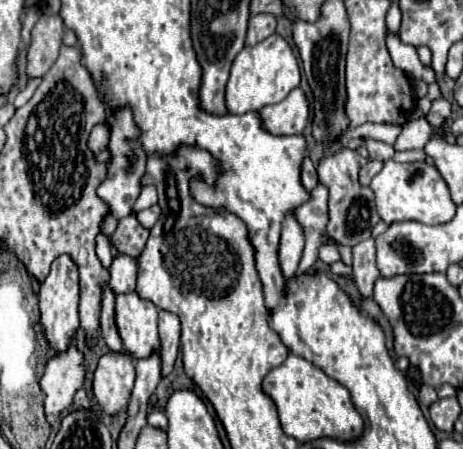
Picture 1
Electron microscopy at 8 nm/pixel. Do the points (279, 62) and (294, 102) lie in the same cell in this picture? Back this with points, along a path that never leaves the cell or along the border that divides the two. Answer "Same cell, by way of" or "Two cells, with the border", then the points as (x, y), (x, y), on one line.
Two cells, with the border (260, 111), (267, 105), (280, 103), (293, 89), (299, 86)

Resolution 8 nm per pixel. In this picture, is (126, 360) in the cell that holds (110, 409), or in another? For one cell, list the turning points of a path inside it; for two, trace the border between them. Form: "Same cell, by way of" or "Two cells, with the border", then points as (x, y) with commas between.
Same cell, by way of (115, 397), (112, 372)

